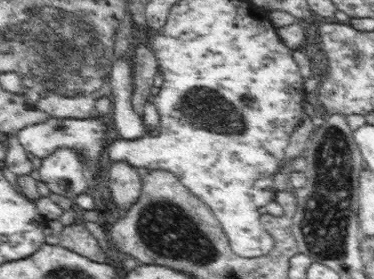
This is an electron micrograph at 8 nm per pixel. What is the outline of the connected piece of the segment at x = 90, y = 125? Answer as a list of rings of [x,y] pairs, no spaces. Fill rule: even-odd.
[[[49,117],[45,122],[41,124],[27,126],[21,131],[17,132],[19,143],[23,146],[25,151],[33,153],[35,157],[43,159],[51,155],[56,149],[59,148],[71,148],[79,152],[83,164],[85,164],[85,170],[89,171],[92,177],[96,177],[97,173],[101,173],[99,170],[100,156],[103,152],[103,142],[107,133],[105,131],[105,124],[101,123],[99,117],[87,117],[86,119],[56,119],[55,117]]]

